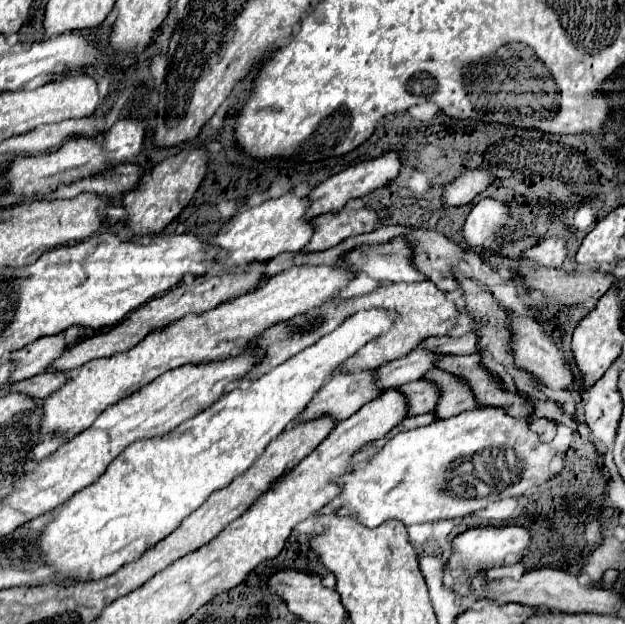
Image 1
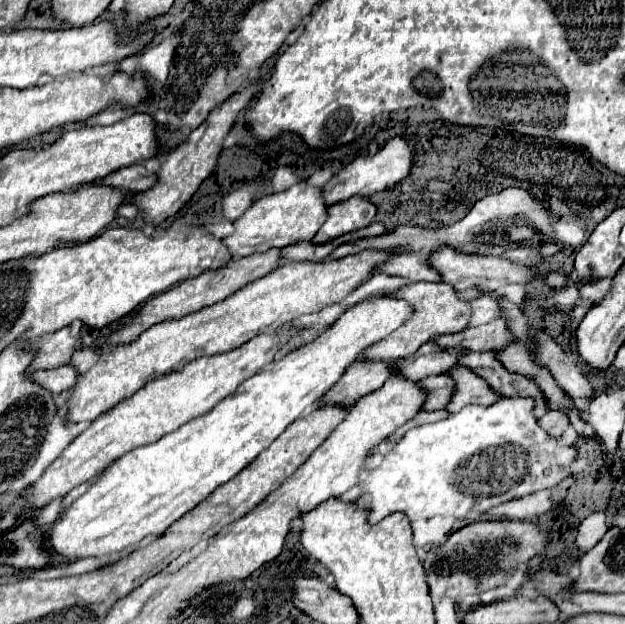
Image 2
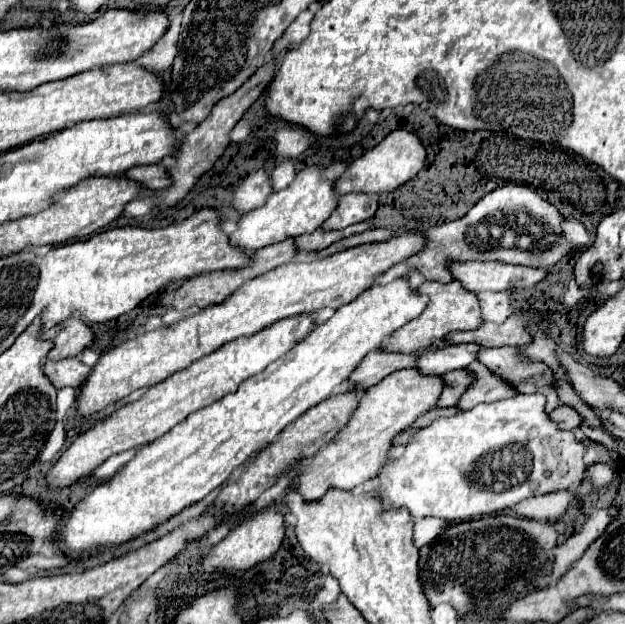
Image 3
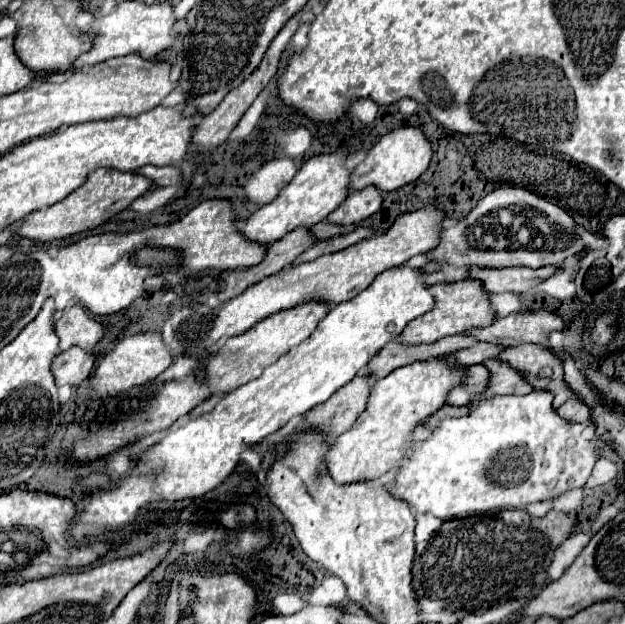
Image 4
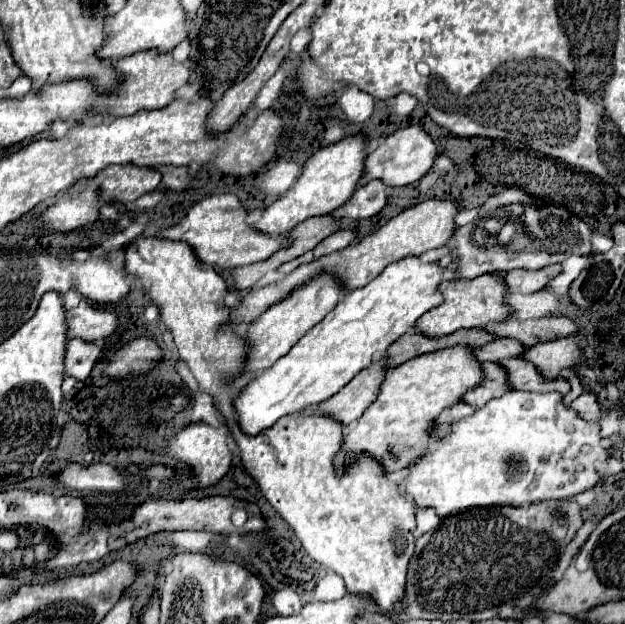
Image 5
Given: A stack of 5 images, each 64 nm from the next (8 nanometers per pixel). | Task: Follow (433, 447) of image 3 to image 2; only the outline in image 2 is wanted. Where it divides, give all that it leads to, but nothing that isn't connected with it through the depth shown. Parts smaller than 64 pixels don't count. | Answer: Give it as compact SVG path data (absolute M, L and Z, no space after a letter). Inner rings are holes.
M502 398L492 406L468 406L446 420L408 430L384 456L382 464L364 472L358 480L358 504L368 510L368 522L378 524L394 512L406 514L410 522L432 516L466 518L474 510L486 512L508 500L548 490L568 480L568 468L576 460L576 448L560 446L556 438L548 436L532 416L532 408L532 398Z

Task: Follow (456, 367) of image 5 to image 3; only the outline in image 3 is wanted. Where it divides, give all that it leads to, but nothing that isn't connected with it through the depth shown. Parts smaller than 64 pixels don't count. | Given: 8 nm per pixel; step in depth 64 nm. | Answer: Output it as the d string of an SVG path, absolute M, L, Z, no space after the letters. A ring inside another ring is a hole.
M414 368L398 370L386 376L380 384L360 396L352 420L348 420L342 432L338 432L338 436L334 436L310 462L300 468L298 478L290 488L294 488L304 502L314 502L332 488L352 490L354 486L374 478L380 466L384 466L390 458L392 438L408 428L418 416L434 408L440 388L444 388L444 382L438 376L422 376Z

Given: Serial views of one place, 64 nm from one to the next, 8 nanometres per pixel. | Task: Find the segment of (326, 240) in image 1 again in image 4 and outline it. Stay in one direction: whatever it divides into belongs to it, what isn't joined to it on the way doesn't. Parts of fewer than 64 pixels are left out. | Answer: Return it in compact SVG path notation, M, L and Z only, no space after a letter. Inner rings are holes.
M374 186L350 192L348 200L344 200L344 204L340 204L340 208L336 208L332 216L328 216L328 222L340 226L358 224L368 216L372 216L380 208L380 204L382 204L382 196L380 190L376 190Z

